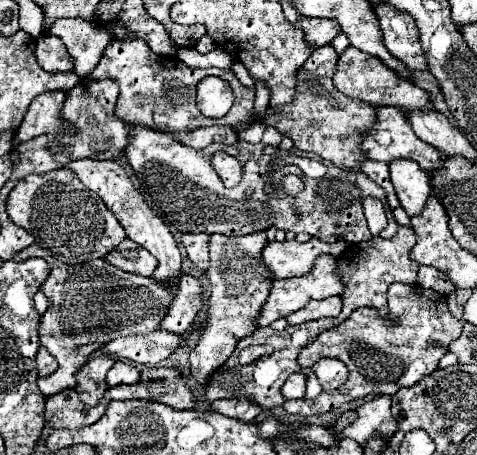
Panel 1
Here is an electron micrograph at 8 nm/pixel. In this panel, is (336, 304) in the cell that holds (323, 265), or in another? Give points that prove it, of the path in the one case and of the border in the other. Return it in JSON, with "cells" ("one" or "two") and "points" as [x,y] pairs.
{"cells":"two","points":[[286,317],[288,314],[304,308],[311,301],[323,300],[330,296],[341,296]]}

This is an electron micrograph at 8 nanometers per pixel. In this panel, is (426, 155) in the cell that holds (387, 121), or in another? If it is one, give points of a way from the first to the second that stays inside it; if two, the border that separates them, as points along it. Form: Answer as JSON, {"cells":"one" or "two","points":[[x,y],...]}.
{"cells":"one","points":[[404,137]]}

